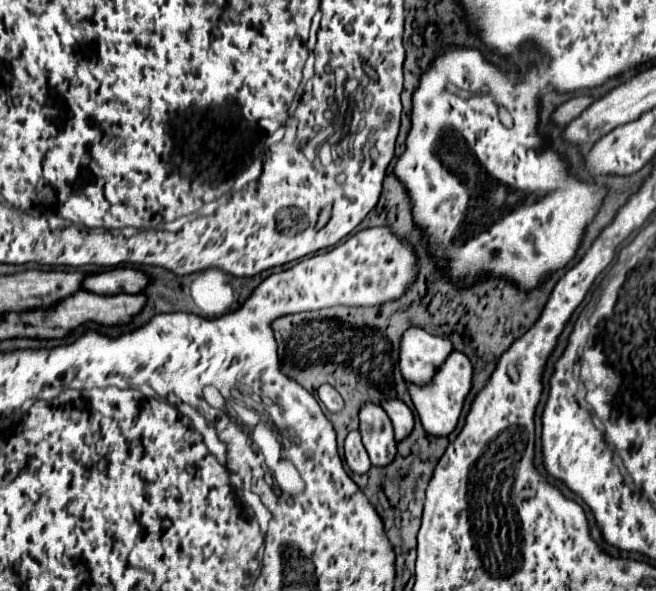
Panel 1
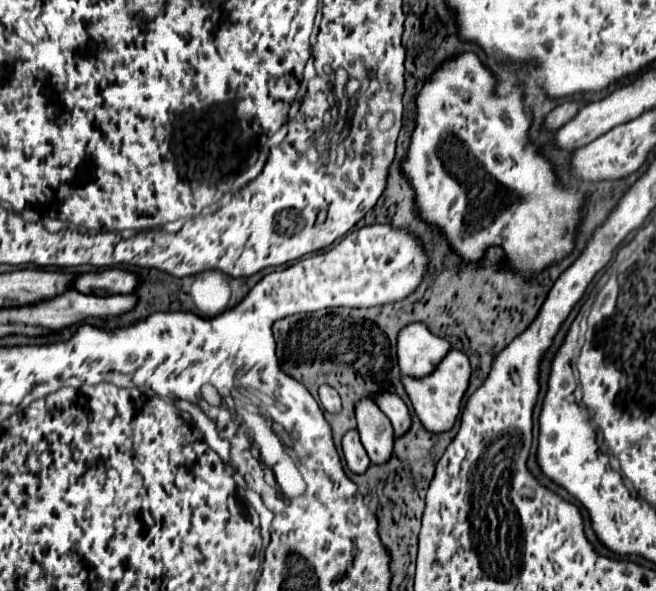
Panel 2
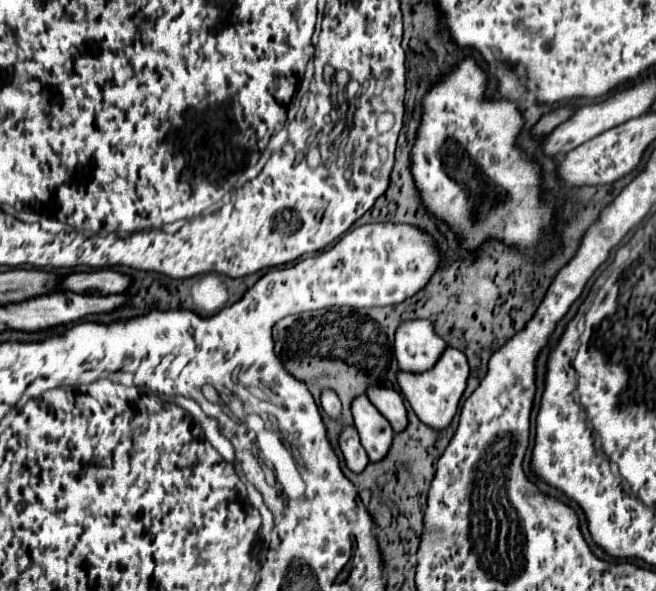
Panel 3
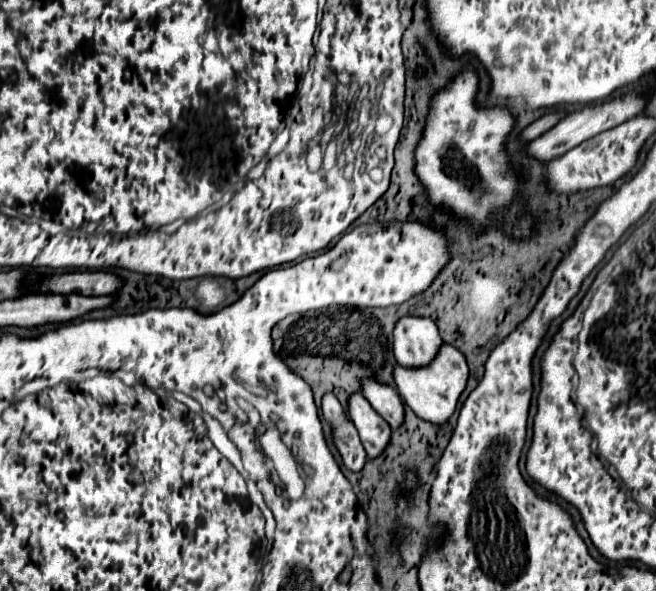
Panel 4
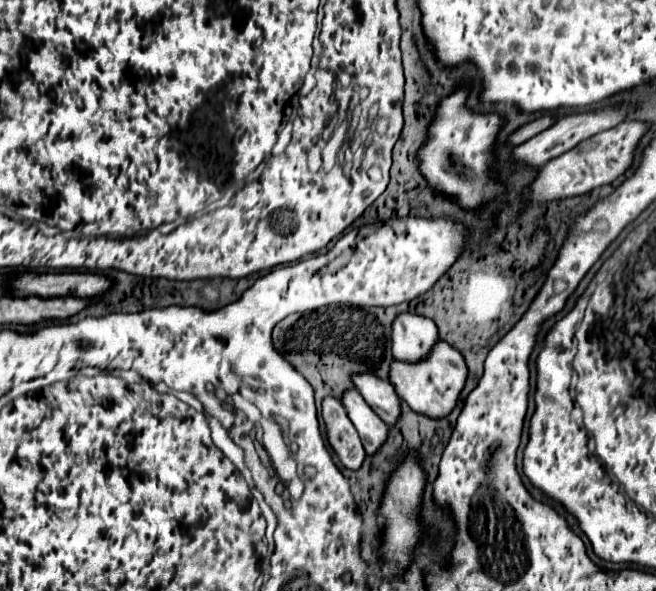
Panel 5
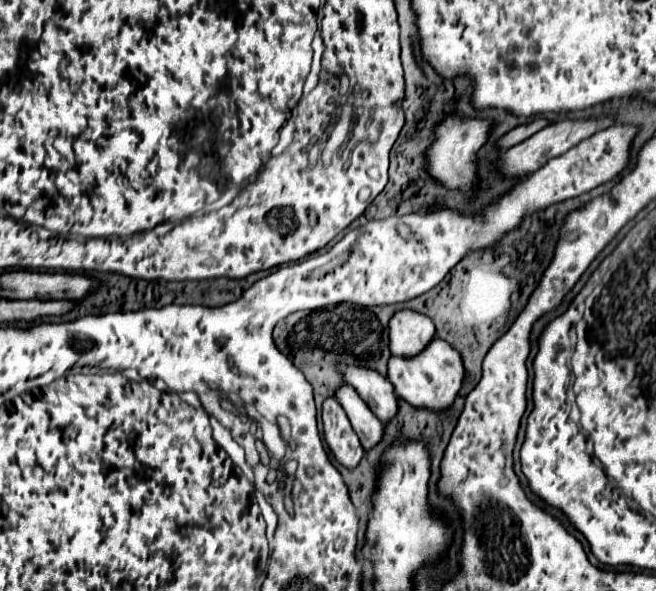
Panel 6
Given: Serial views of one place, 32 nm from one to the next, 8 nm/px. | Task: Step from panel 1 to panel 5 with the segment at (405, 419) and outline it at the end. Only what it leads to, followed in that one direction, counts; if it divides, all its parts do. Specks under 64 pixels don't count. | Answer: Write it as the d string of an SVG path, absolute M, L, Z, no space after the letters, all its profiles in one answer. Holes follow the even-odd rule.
M354 372L352 384L362 392L362 398L386 424L394 424L398 420L400 398L388 380L380 380L374 372Z

